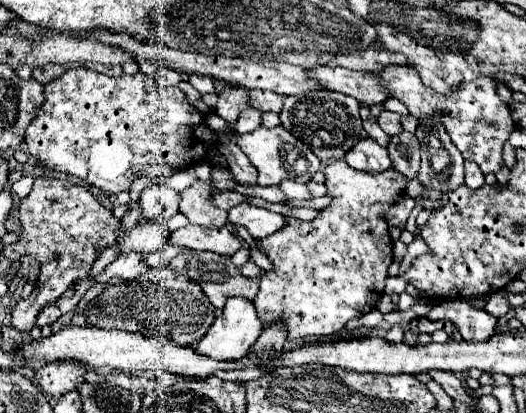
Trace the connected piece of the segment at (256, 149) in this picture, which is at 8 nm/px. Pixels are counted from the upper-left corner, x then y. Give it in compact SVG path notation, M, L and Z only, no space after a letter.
M274 127L274 129L256 129L252 133L244 135L234 134L237 143L240 143L242 151L248 155L252 165L258 171L256 185L268 187L268 185L280 185L284 179L296 179L302 183L308 183L316 171L320 171L320 159L304 145L300 143L292 133L284 131L284 127Z

